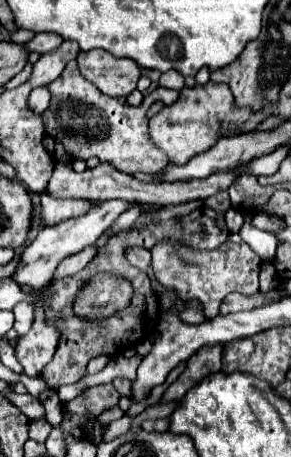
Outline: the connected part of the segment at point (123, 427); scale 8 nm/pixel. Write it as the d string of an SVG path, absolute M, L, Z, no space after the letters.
M126 414L122 418L112 421L108 425L107 432L103 435L103 441L111 441L115 437L127 433L130 429L131 422L132 418L128 417Z

